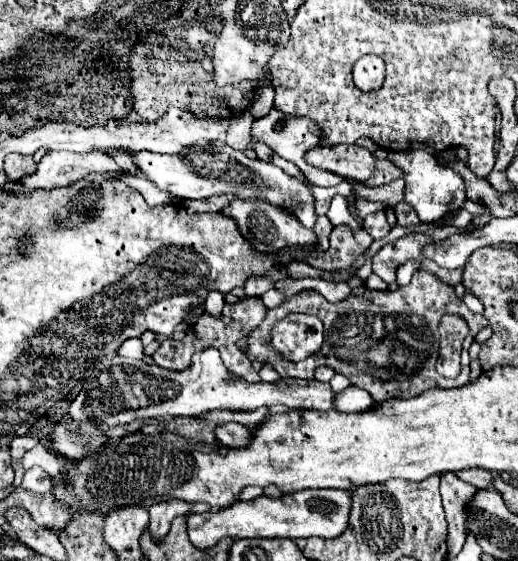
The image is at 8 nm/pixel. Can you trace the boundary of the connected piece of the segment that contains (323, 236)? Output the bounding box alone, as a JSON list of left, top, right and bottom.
[313,216,333,250]

